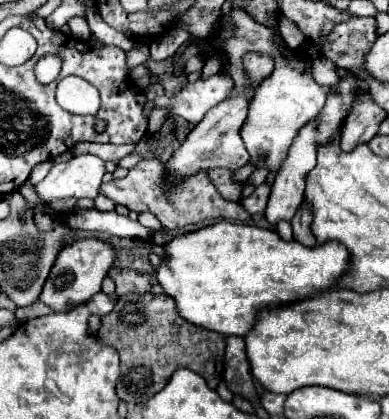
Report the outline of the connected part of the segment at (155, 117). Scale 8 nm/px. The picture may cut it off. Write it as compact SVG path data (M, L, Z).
M152 110L150 116L148 116L148 130L150 132L156 132L162 126L162 122L164 122L166 116L168 116L166 110Z

